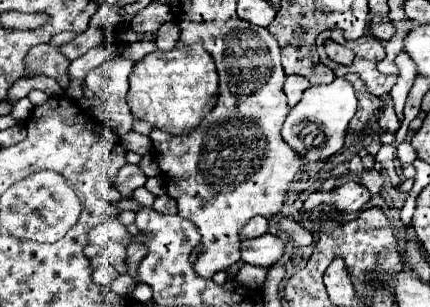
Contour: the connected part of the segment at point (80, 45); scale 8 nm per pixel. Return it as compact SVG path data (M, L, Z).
M88 28L86 32L78 34L74 40L60 46L60 50L68 60L76 60L76 58L84 56L90 48L94 48L94 46L98 46L102 42L104 42L104 32L100 28Z

